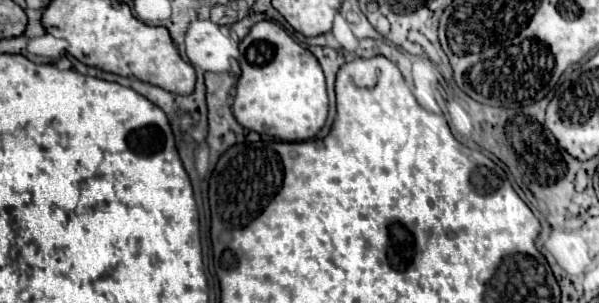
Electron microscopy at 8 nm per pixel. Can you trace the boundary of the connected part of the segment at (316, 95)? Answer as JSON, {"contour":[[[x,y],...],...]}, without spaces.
{"contour":[[[259,21],[239,43],[241,75],[235,85],[233,117],[245,129],[271,135],[279,141],[307,141],[327,119],[325,77],[315,55],[297,45],[273,21]]]}

